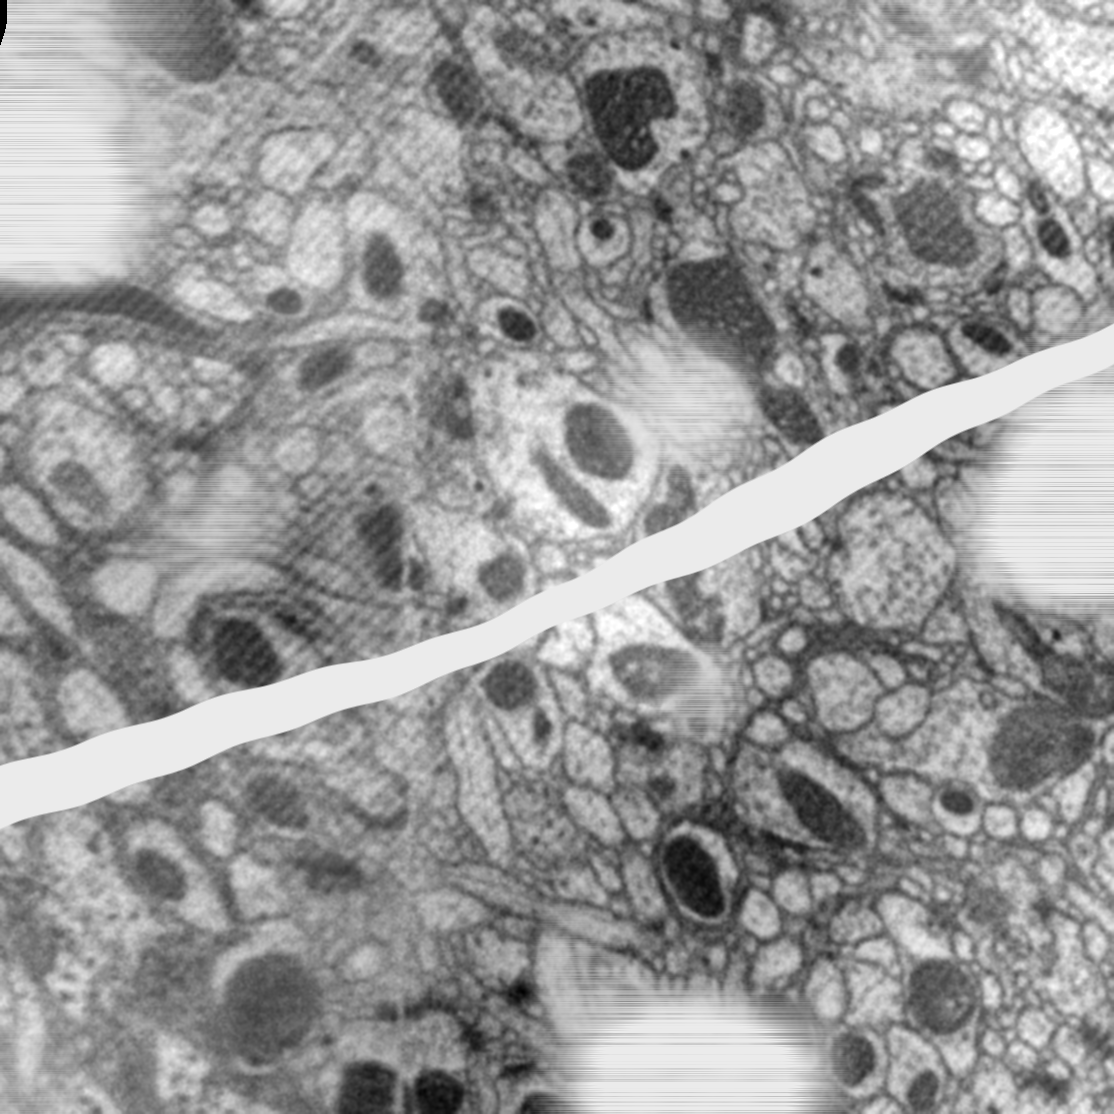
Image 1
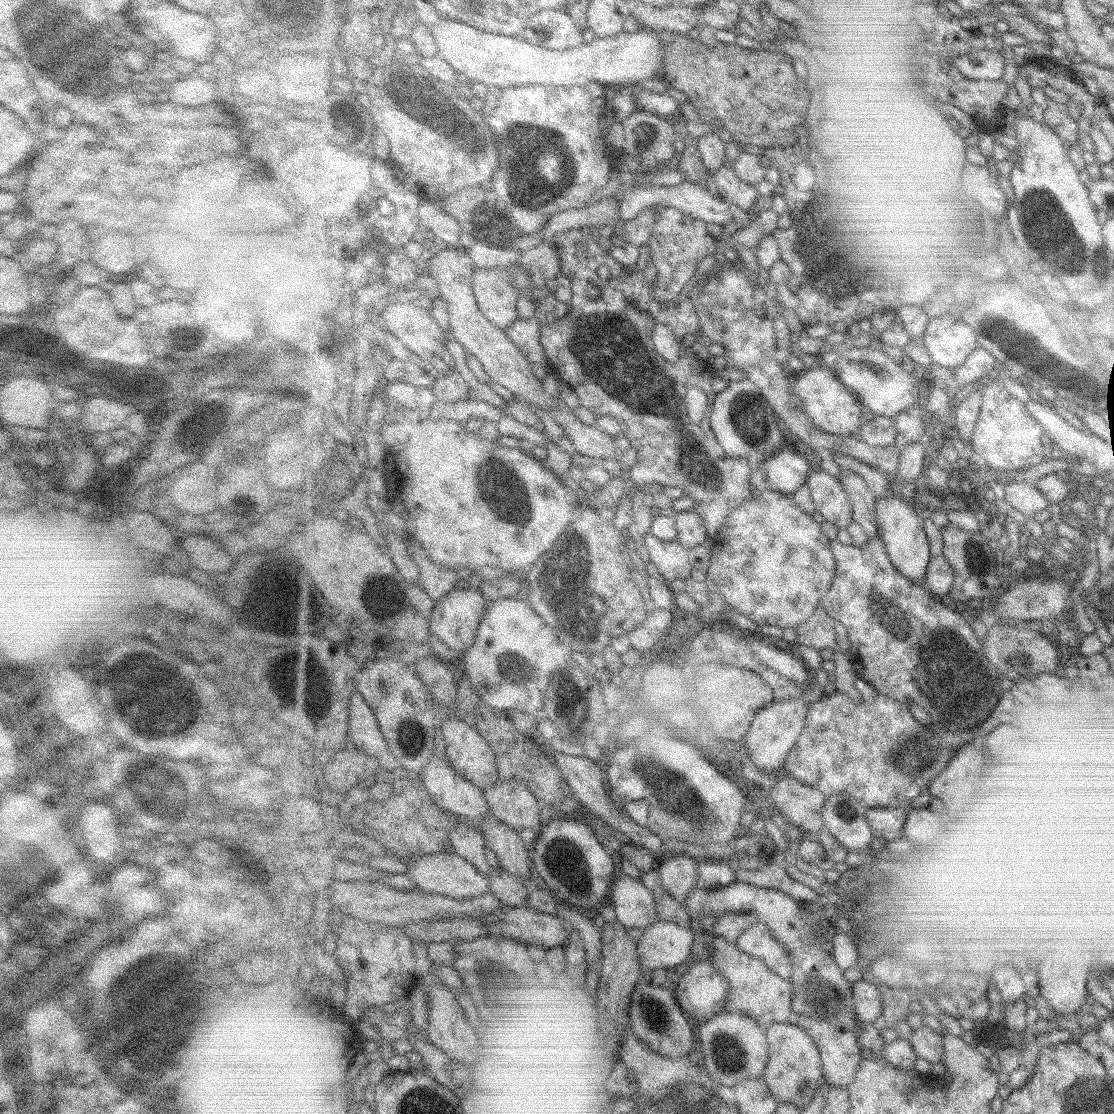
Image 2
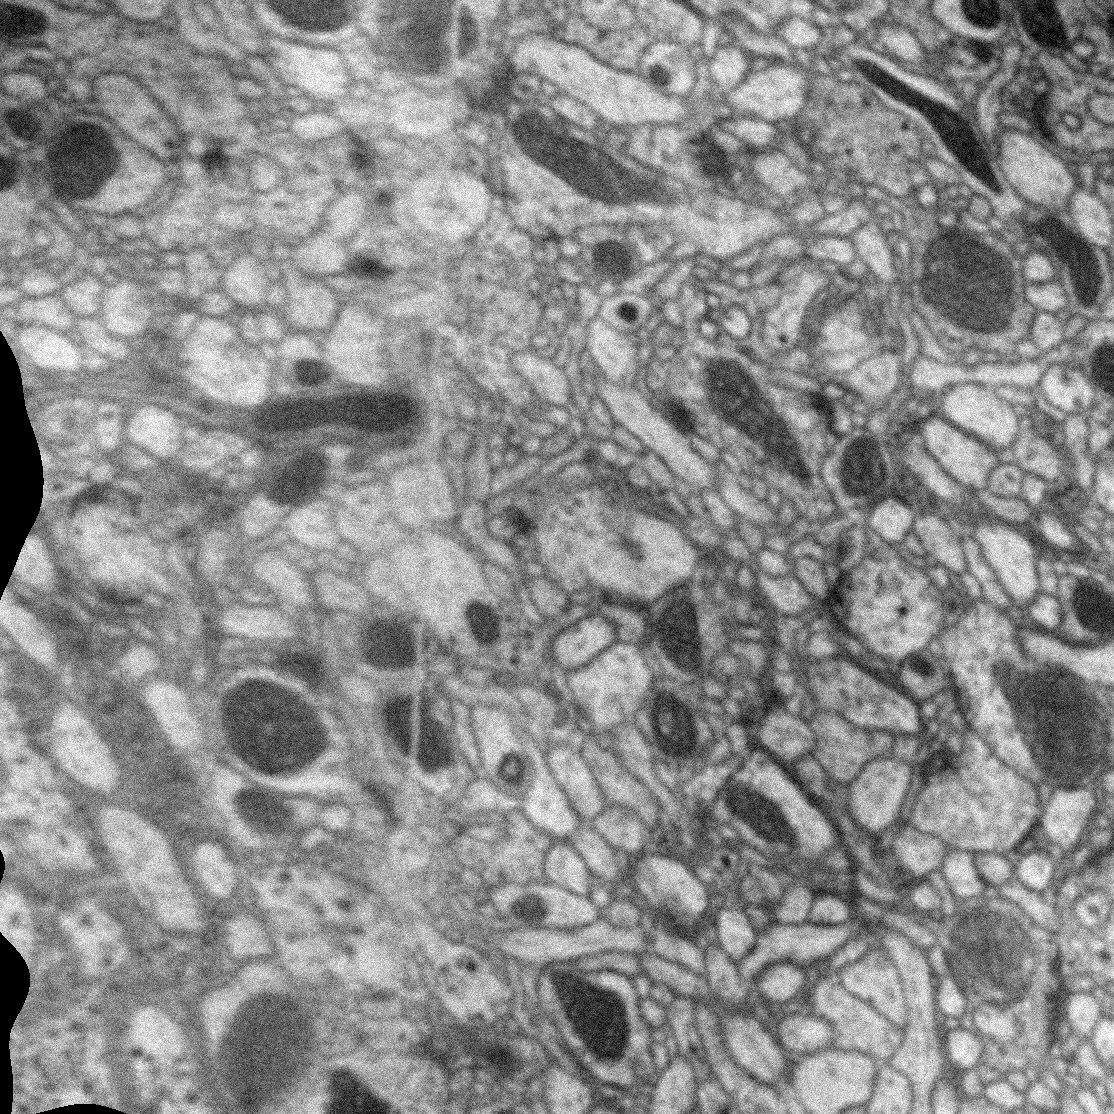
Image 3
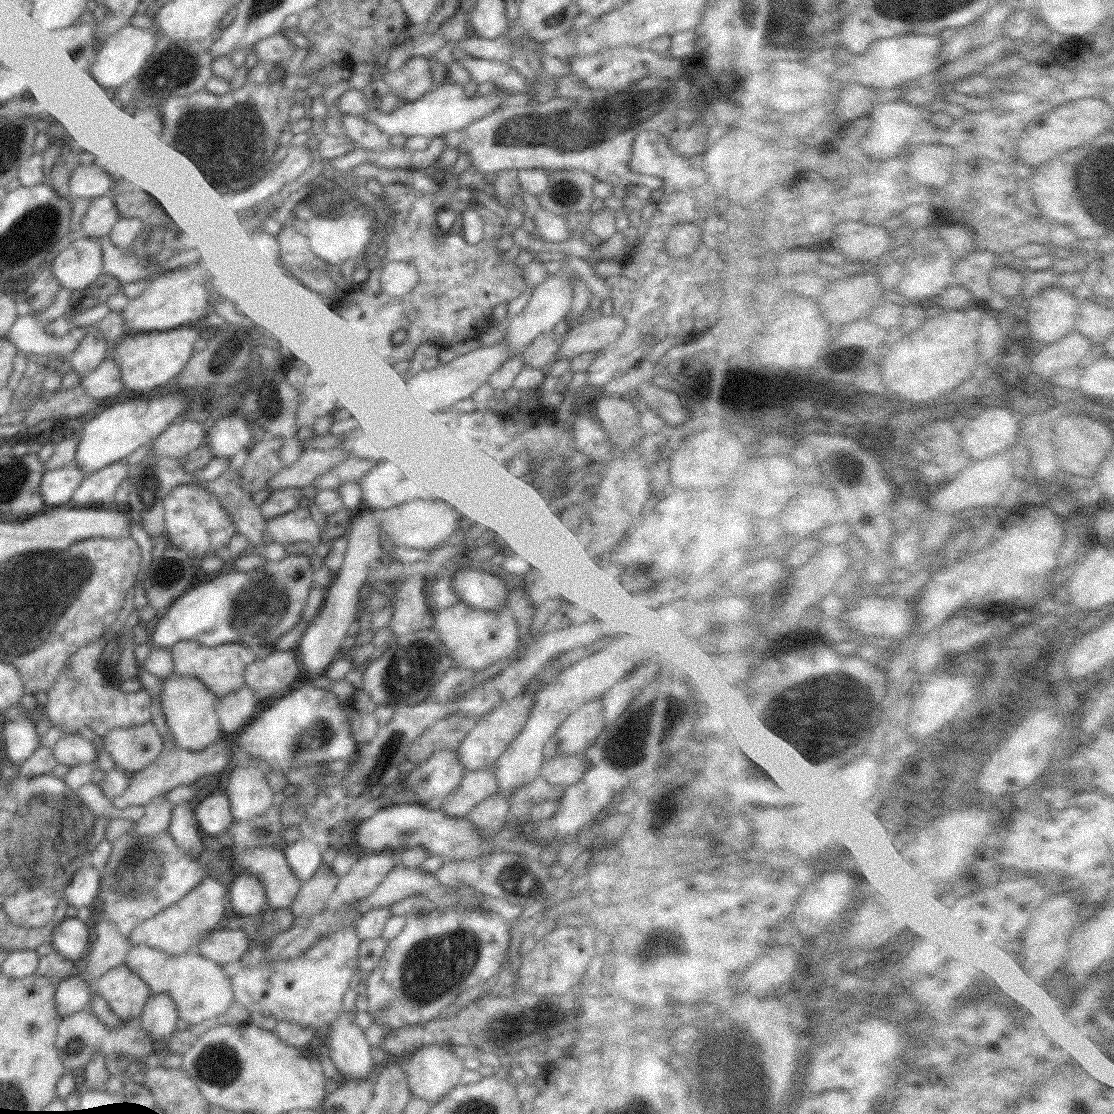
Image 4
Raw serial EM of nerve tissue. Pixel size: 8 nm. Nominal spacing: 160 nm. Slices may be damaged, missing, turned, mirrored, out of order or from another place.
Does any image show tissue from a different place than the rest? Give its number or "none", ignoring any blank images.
none

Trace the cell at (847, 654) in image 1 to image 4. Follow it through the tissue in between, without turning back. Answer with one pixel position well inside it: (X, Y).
(219, 670)

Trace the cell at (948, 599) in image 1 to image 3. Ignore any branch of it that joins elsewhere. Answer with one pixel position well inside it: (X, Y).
(922, 675)

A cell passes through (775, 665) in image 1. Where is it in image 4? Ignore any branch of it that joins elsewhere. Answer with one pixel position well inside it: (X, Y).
(264, 678)

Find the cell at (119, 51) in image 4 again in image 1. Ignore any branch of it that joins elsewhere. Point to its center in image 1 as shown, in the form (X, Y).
(1113, 188)

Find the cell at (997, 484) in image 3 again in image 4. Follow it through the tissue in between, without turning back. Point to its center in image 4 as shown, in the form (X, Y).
(103, 382)

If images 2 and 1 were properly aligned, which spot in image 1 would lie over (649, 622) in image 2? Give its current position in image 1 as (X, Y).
(764, 621)

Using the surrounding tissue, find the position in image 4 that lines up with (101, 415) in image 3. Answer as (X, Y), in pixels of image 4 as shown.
(1056, 427)

